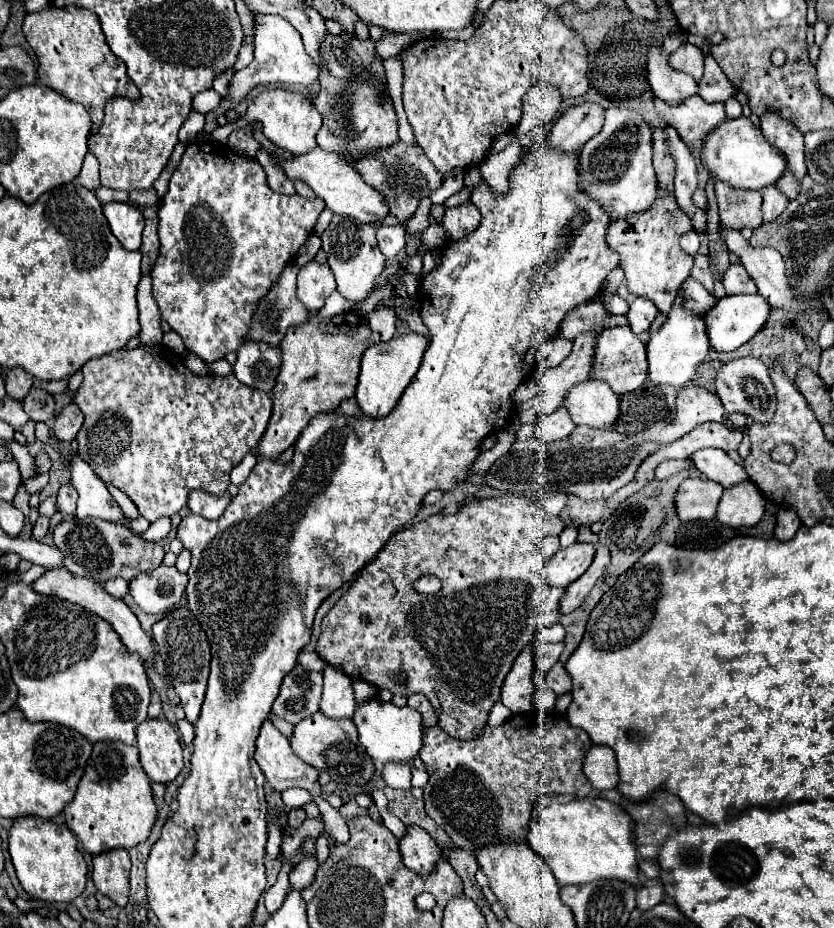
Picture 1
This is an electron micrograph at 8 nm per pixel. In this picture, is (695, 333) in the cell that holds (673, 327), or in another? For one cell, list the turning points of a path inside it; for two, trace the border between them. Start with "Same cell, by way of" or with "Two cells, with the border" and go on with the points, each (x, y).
Same cell, by way of (686, 337)

